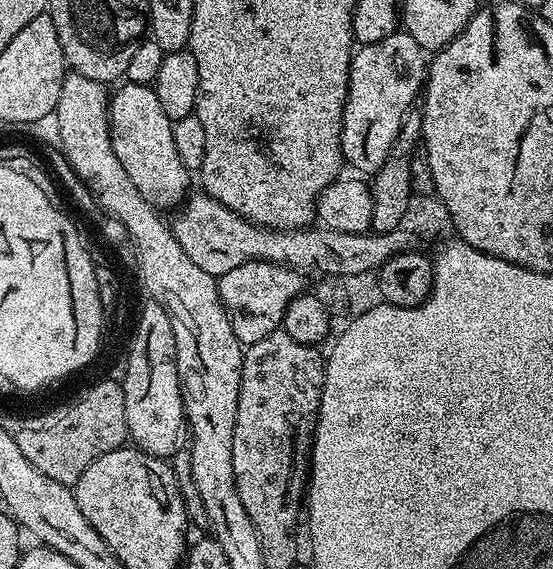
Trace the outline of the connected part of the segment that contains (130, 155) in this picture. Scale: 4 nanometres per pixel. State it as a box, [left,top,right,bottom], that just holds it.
[108,83,190,210]

